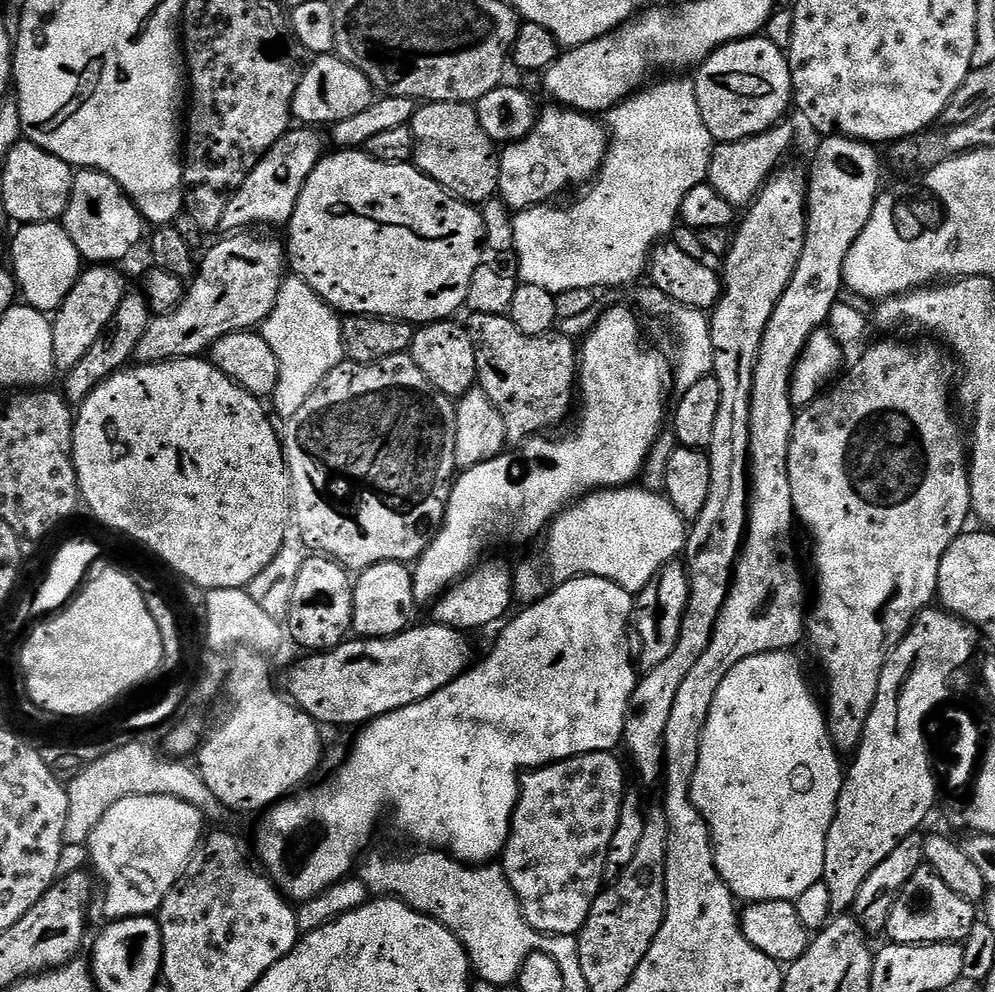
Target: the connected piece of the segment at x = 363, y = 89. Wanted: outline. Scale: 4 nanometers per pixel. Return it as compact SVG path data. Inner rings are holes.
M335 54L318 56L305 67L304 77L298 82L292 114L304 126L331 126L346 118L354 118L354 114L366 110L366 106L370 106L373 99L373 86L366 74L362 74L362 70L350 66Z

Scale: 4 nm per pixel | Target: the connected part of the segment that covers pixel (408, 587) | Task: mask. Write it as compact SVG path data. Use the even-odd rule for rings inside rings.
M382 562L364 569L355 577L352 590L352 632L357 637L384 640L409 628L413 623L412 615L418 611L412 574L413 569L408 564Z

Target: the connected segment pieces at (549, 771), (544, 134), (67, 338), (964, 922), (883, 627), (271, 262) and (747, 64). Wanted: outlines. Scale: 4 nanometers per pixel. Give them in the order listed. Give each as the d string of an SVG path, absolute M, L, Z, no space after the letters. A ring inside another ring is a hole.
M587 752L584 756L559 760L557 764L545 764L521 779L520 800L512 815L512 829L502 853L502 867L531 928L550 936L576 936L579 933L605 887L604 867L610 838L614 838L614 830L618 830L625 795L624 768L612 752Z
M551 106L539 113L536 124L518 142L507 145L500 152L500 190L498 196L504 200L505 205L511 210L523 210L547 205L559 192L567 190L571 184L584 184L588 186L600 174L600 167L608 156L608 141L610 133L603 123L600 124L595 115L587 112L576 112L572 108Z
M88 266L81 271L80 278L70 294L60 303L52 320L54 334L54 362L57 369L67 370L78 366L82 358L86 358L86 350L98 342L104 328L114 318L114 310L122 302L126 294L124 280L120 277L119 267Z
M922 866L898 894L894 910L890 910L886 936L894 944L959 944L966 939L977 922L978 912L972 903L954 894L954 890L950 890L950 886L946 886L946 882L942 882L942 878L938 878L932 868Z
M884 340L881 344L866 349L861 354L860 361L848 373L845 371L835 381L836 388L829 387L827 391L817 396L813 404L808 404L797 411L794 434L790 434L790 458L788 459L790 494L794 494L797 521L801 525L805 524L809 534L812 535L812 544L816 547L816 580L820 583L820 589L816 592L816 605L813 608L811 606L810 615L806 620L806 640L807 643L812 643L812 652L816 655L821 670L824 671L825 682L828 683L828 704L826 703L828 733L832 744L841 753L855 753L859 746L862 734L866 730L866 722L870 718L870 710L874 706L874 698L878 694L878 682L882 678L884 663L888 661L892 649L908 632L908 627L916 621L918 613L929 607L935 601L932 600L935 596L937 599L946 557L949 555L952 544L965 531L964 523L967 522L968 516L970 520L972 512L972 495L968 481L970 460L966 455L966 432L965 429L964 432L960 429L960 424L952 413L954 396L952 368L948 365L949 357L945 349L935 343L932 344L916 344L911 348L908 344L895 344L892 340Z
M251 231L228 234L200 260L182 302L174 310L161 316L153 315L146 326L146 334L138 342L134 360L141 364L165 364L167 360L200 358L211 349L212 343L231 332L247 332L263 325L278 298L278 290L286 279L286 248L272 236L252 236Z
M763 35L751 36L749 40L735 40L712 53L694 72L698 110L706 130L710 130L713 141L744 140L747 136L757 136L768 128L781 123L783 114L793 103L792 75L785 49Z

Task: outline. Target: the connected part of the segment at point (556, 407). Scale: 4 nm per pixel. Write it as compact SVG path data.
M473 312L468 318L466 327L474 342L479 391L485 392L498 414L502 414L509 441L531 440L533 436L555 429L552 427L562 423L571 408L573 411L574 393L578 388L578 348L573 337L561 336L555 331L548 332L545 336L527 336L518 330L518 326L514 326L507 315Z

